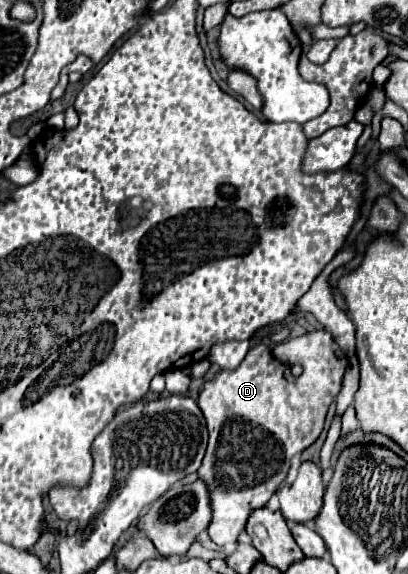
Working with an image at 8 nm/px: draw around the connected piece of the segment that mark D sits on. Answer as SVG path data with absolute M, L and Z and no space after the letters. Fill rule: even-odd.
M317 330L306 333L301 338L287 340L273 348L273 354L267 344L253 344L243 358L243 362L235 370L219 370L211 380L203 384L199 394L199 408L207 420L209 428L209 448L205 460L199 468L199 478L207 480L211 488L211 506L213 506L213 522L209 528L209 536L217 546L237 544L239 534L245 530L245 524L253 510L263 508L269 498L277 492L279 484L285 480L291 458L305 448L309 448L321 434L327 408L331 400L339 394L343 374L349 366L345 352L335 344L329 332ZM307 360L303 374L295 378L287 364L301 364Z

